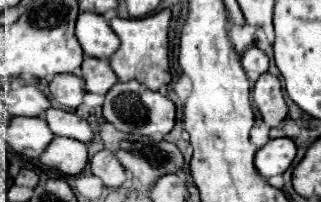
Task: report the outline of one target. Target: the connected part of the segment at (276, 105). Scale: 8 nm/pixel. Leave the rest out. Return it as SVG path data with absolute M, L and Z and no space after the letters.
M264 72L256 84L254 84L254 90L252 90L252 98L262 114L262 120L274 128L274 126L280 126L282 120L286 118L288 114L288 106L286 106L286 100L284 100L284 94L282 94L282 86L280 86L280 80L270 74L270 72Z

